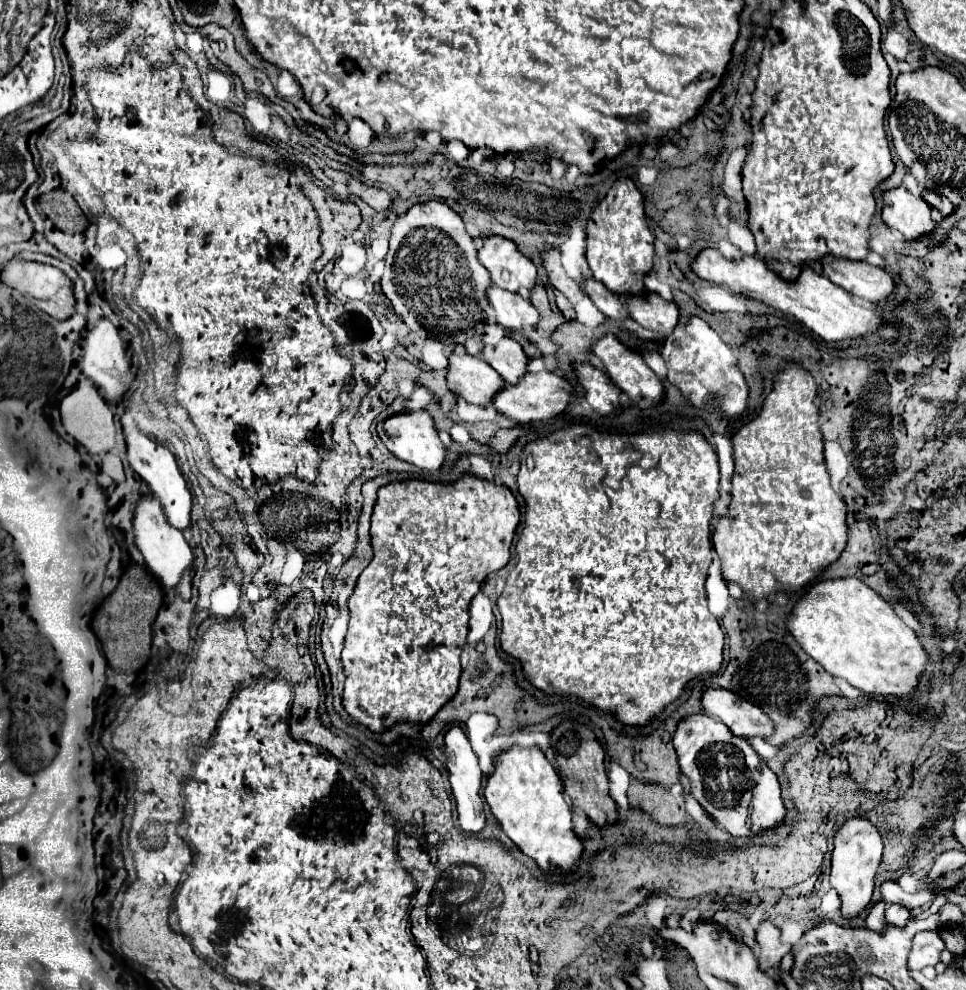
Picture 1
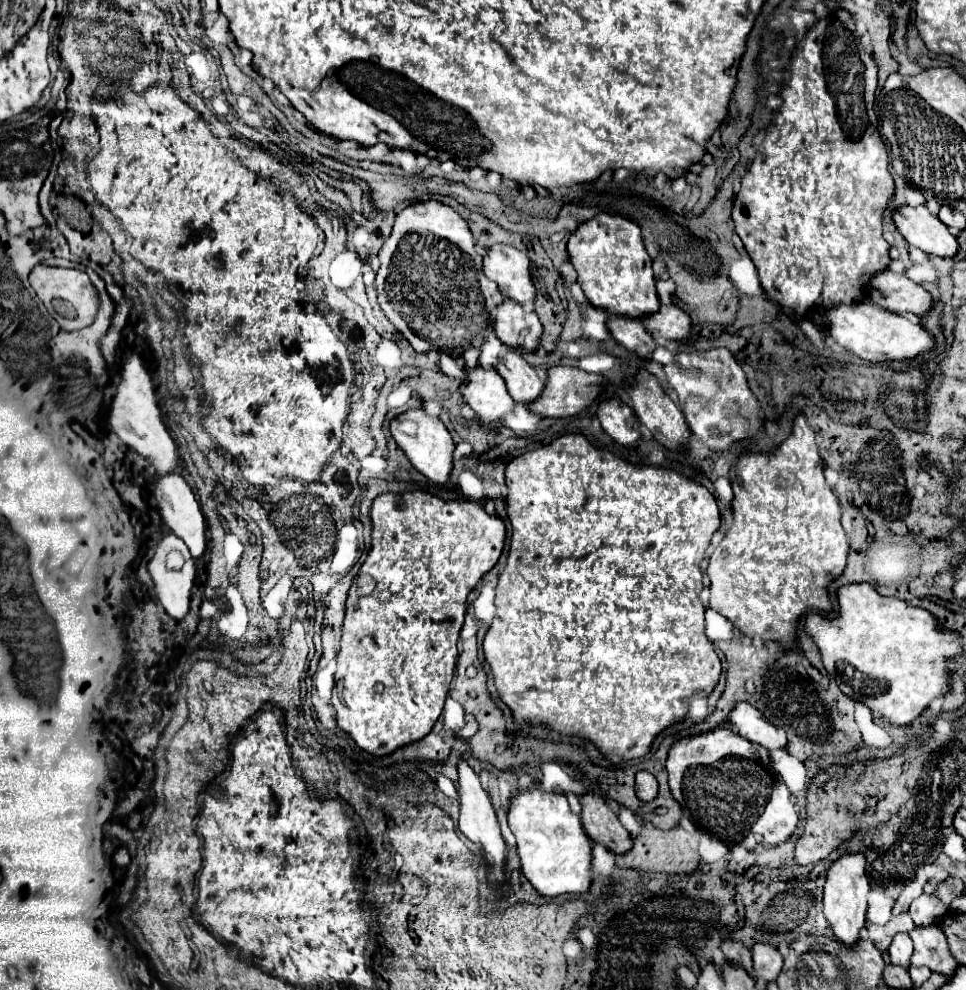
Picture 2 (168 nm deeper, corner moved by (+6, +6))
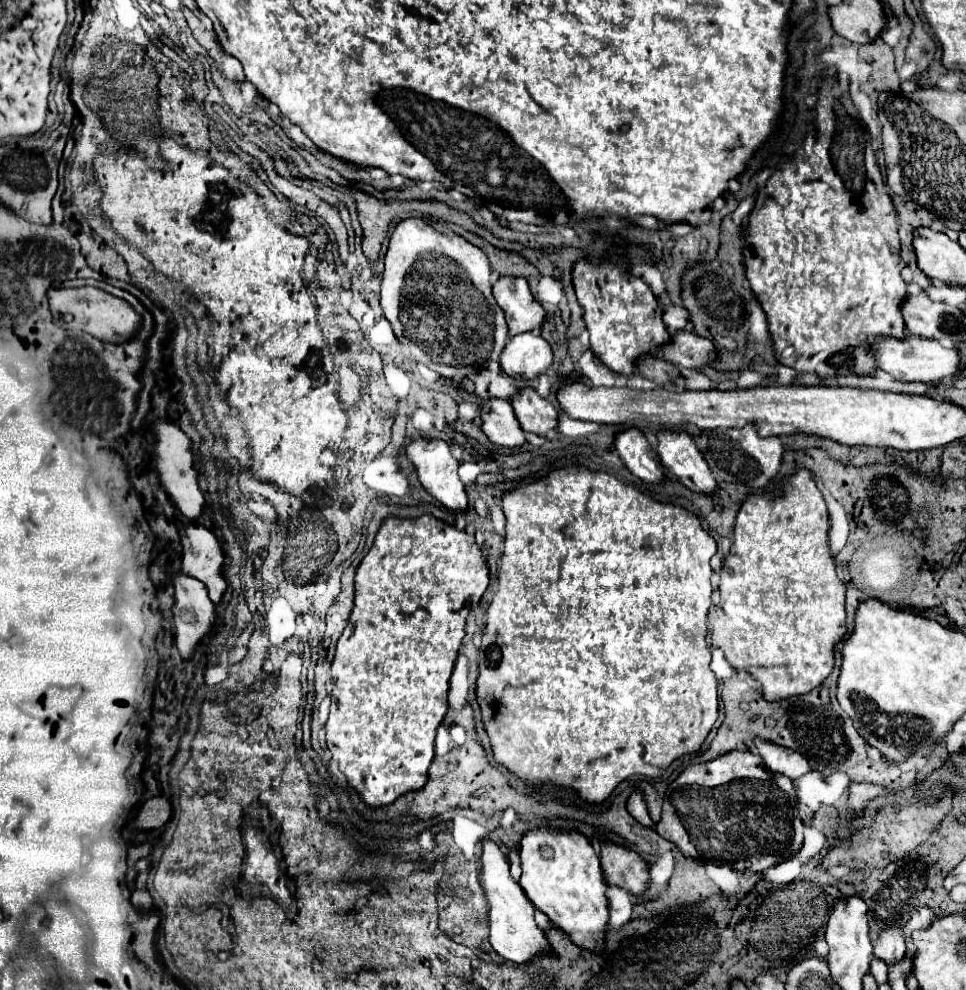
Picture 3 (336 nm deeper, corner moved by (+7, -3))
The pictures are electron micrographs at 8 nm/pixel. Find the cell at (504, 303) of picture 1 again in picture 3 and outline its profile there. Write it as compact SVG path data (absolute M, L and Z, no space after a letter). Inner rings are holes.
M539 332L517 334L507 342L499 364L503 372L511 378L533 380L551 368L551 346Z

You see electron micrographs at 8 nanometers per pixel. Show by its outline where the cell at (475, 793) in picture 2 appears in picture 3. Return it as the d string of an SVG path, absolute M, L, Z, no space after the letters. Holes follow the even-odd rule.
M483 840L483 858L481 858L481 876L479 884L489 904L489 942L497 950L499 956L511 960L515 964L529 964L539 956L555 954L553 946L545 938L543 930L535 922L535 908L525 896L523 888L513 882L509 872L509 862L499 850L499 846L491 840Z

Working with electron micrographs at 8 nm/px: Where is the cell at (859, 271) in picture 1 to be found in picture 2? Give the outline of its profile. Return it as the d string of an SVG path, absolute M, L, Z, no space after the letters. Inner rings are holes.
M890 269L876 273L868 281L866 293L872 303L892 313L924 315L932 309L932 297L924 287L912 283L904 273L894 273Z

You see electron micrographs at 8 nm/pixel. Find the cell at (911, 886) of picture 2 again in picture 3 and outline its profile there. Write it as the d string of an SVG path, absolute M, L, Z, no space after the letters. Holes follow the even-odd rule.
M893 926L887 928L877 942L873 942L873 954L875 958L883 960L887 966L893 966L897 962L901 962L901 958L905 956L905 940L903 940L903 928L901 926Z

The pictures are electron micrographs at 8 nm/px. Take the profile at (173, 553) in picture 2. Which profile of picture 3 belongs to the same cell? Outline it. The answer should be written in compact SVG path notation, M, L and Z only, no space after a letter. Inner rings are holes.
M177 574L173 578L173 586L175 586L173 618L177 626L175 644L179 648L181 658L189 660L199 642L217 624L215 604L209 600L205 584L195 578Z

